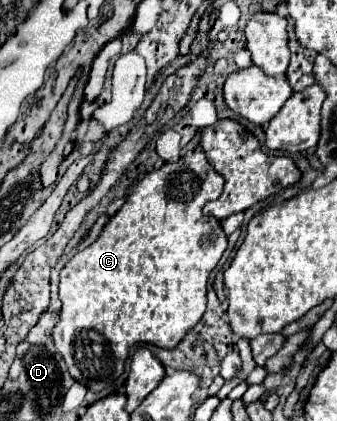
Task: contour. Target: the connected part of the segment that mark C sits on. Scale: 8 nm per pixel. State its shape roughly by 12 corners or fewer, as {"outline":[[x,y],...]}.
{"outline":[[201,150],[61,270],[53,344],[93,392],[201,320],[227,236]]}

